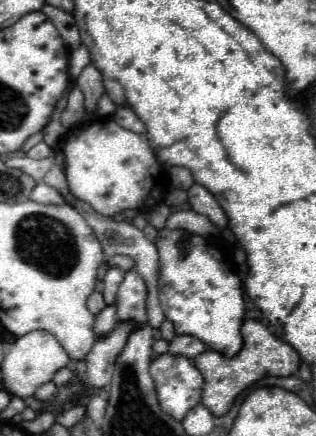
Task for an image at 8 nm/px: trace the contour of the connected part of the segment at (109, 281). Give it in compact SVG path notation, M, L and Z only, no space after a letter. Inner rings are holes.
M108 268L106 276L104 276L104 292L102 292L102 294L104 294L104 302L106 302L108 306L114 304L114 300L116 300L116 290L118 290L122 278L124 278L124 272L122 272L120 268Z

